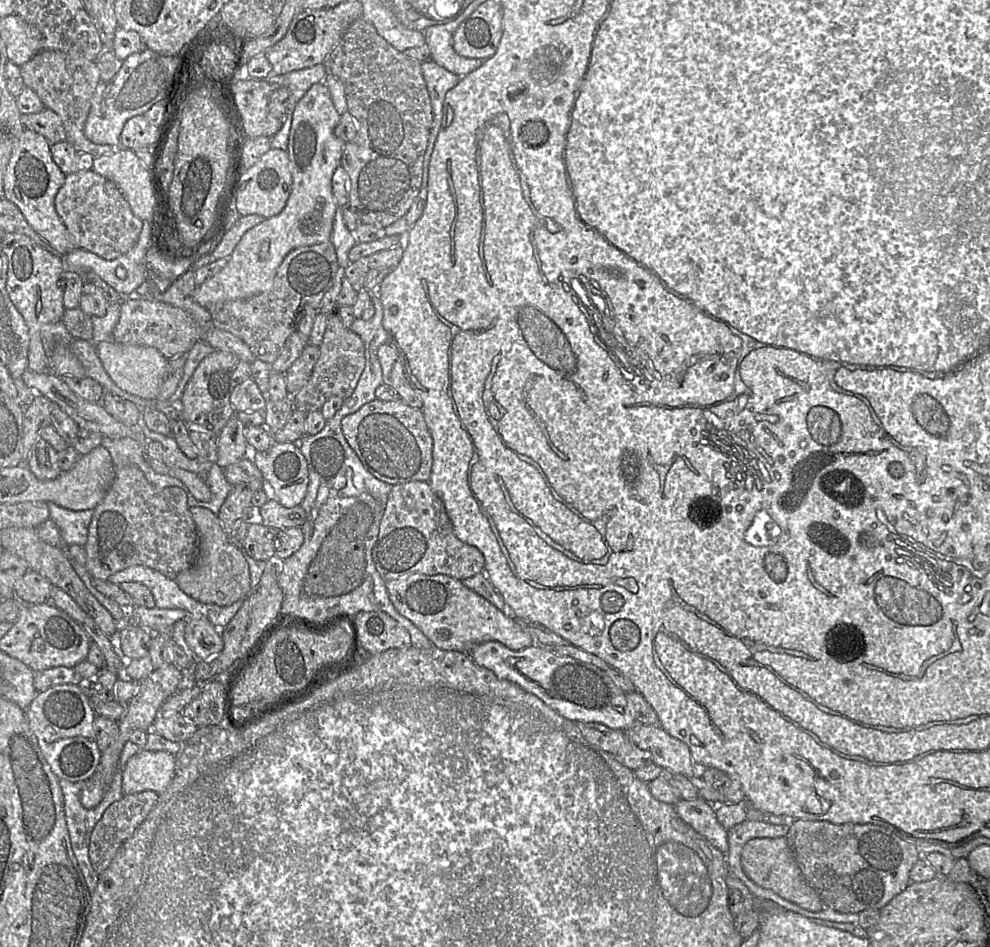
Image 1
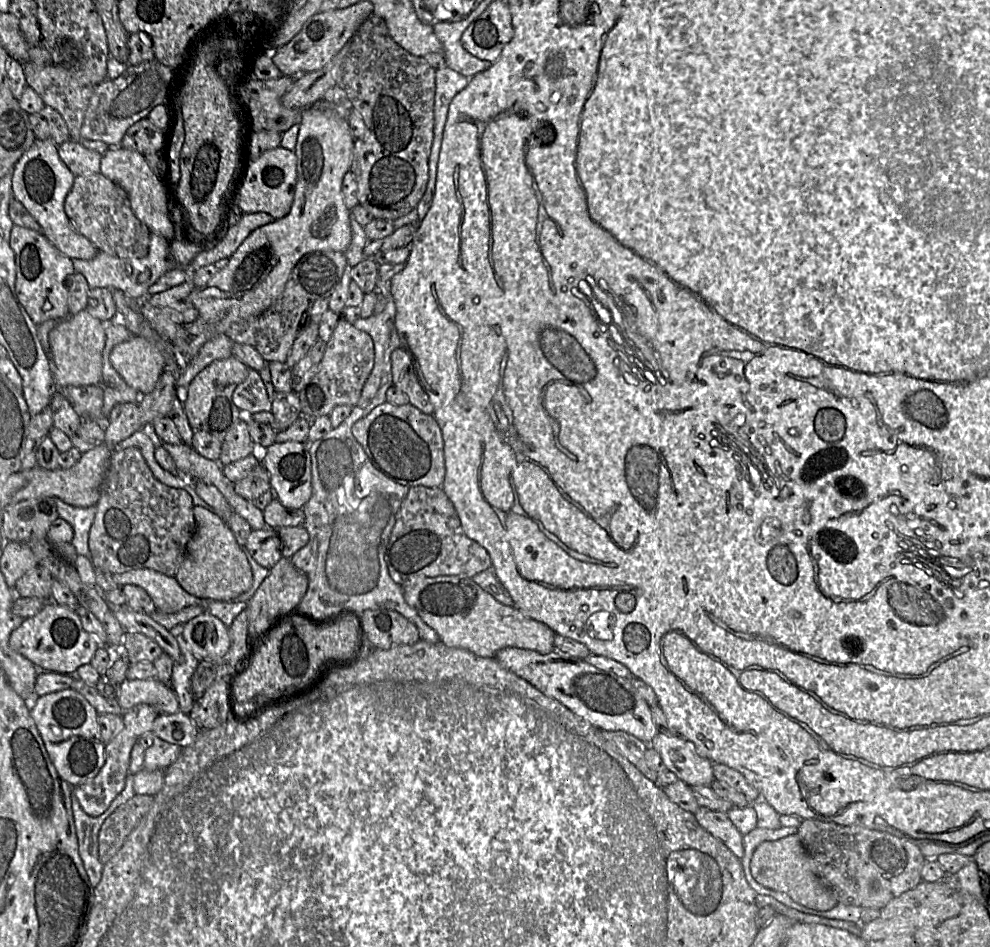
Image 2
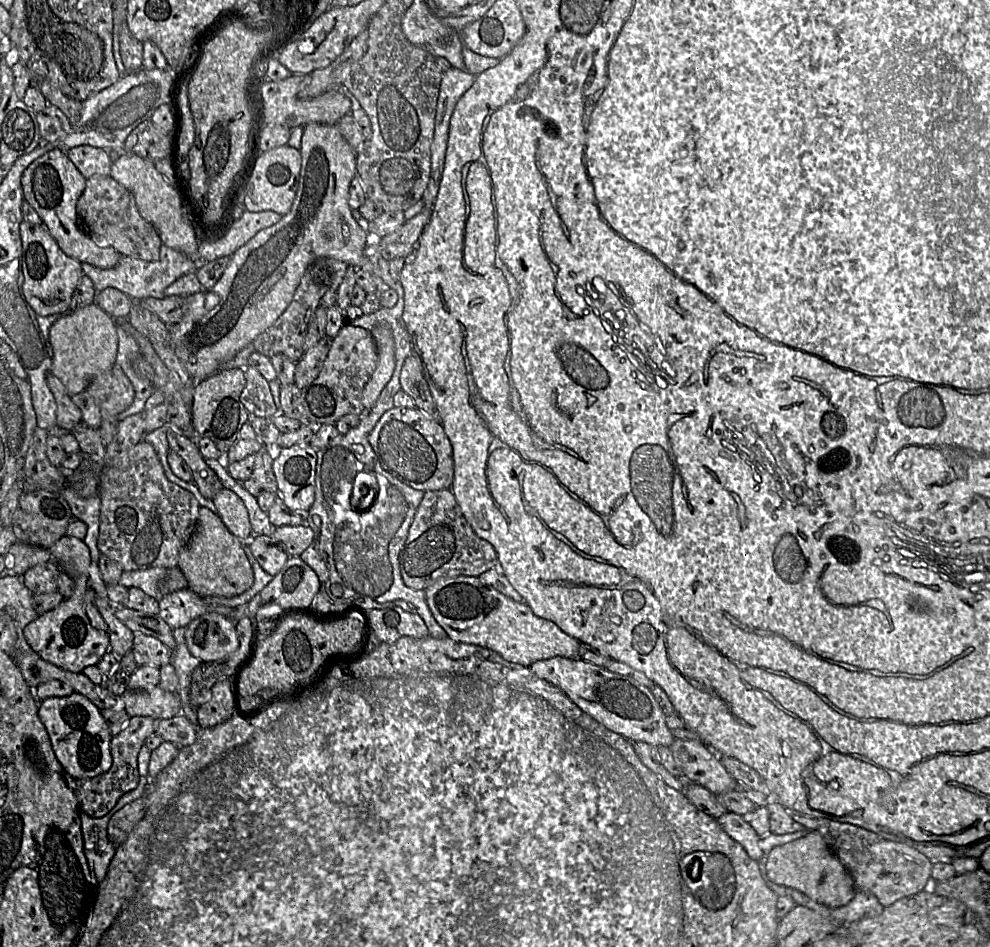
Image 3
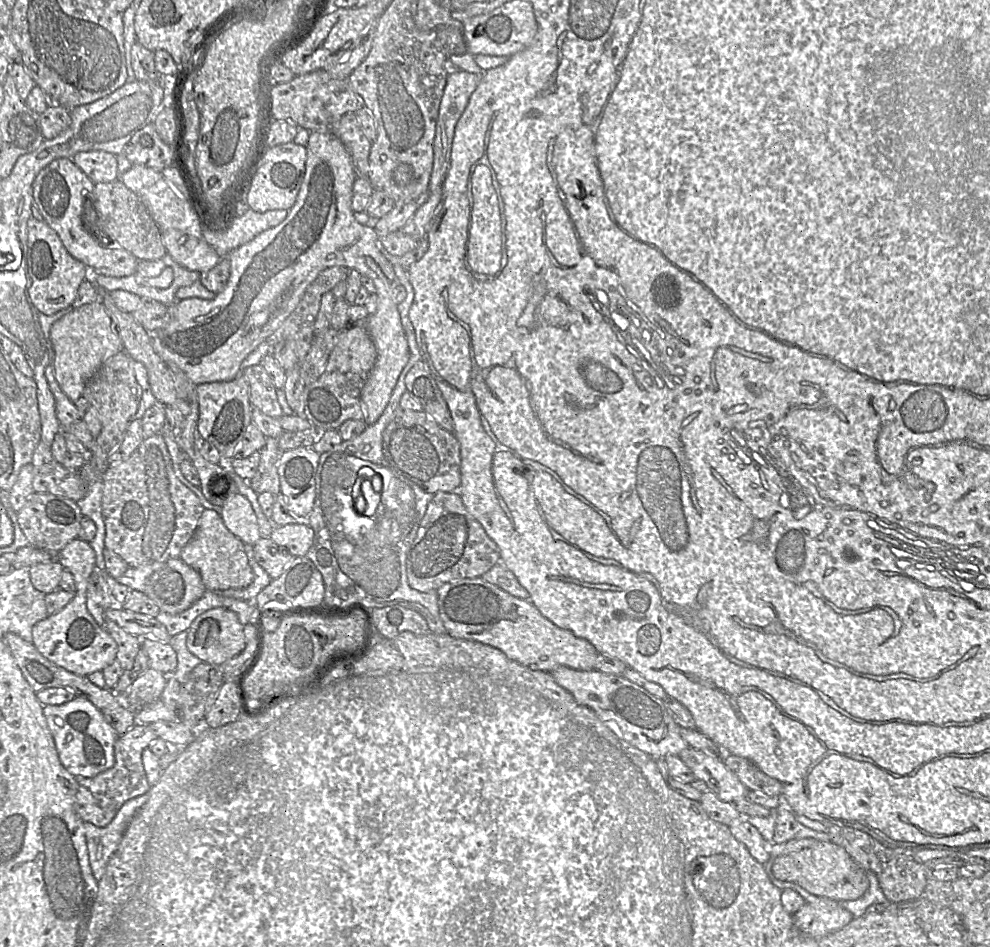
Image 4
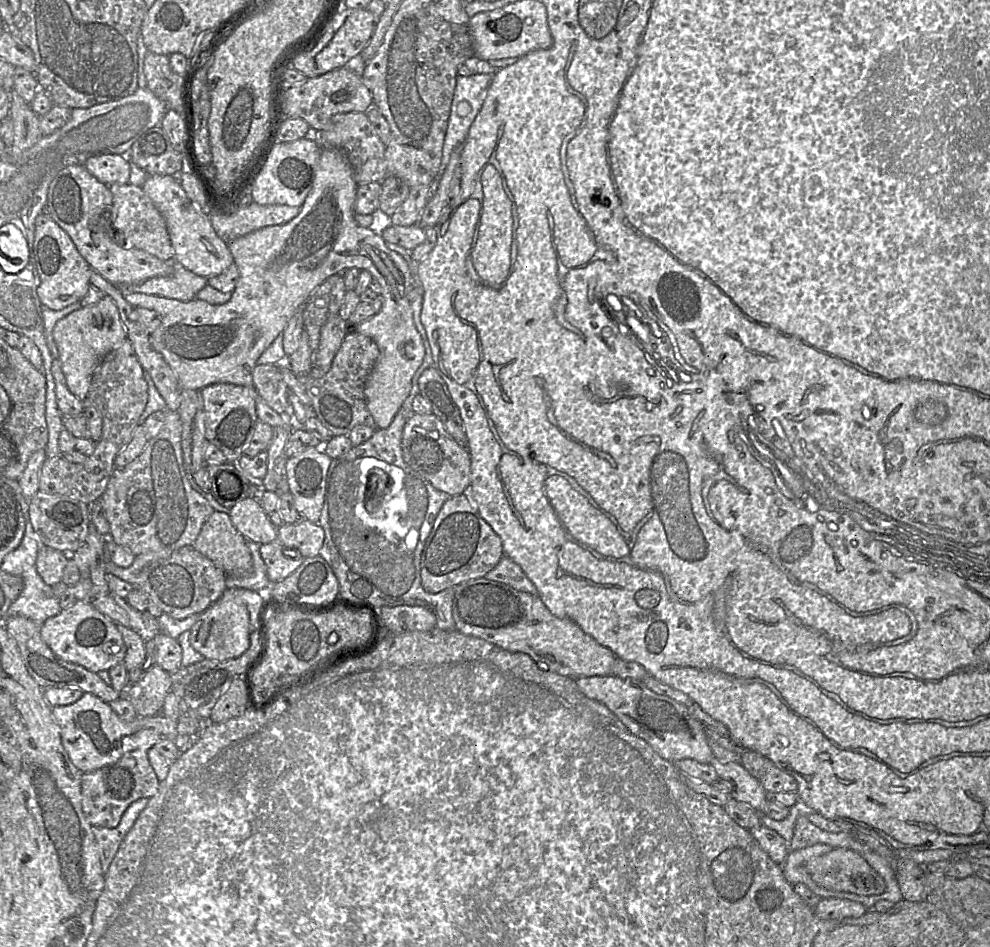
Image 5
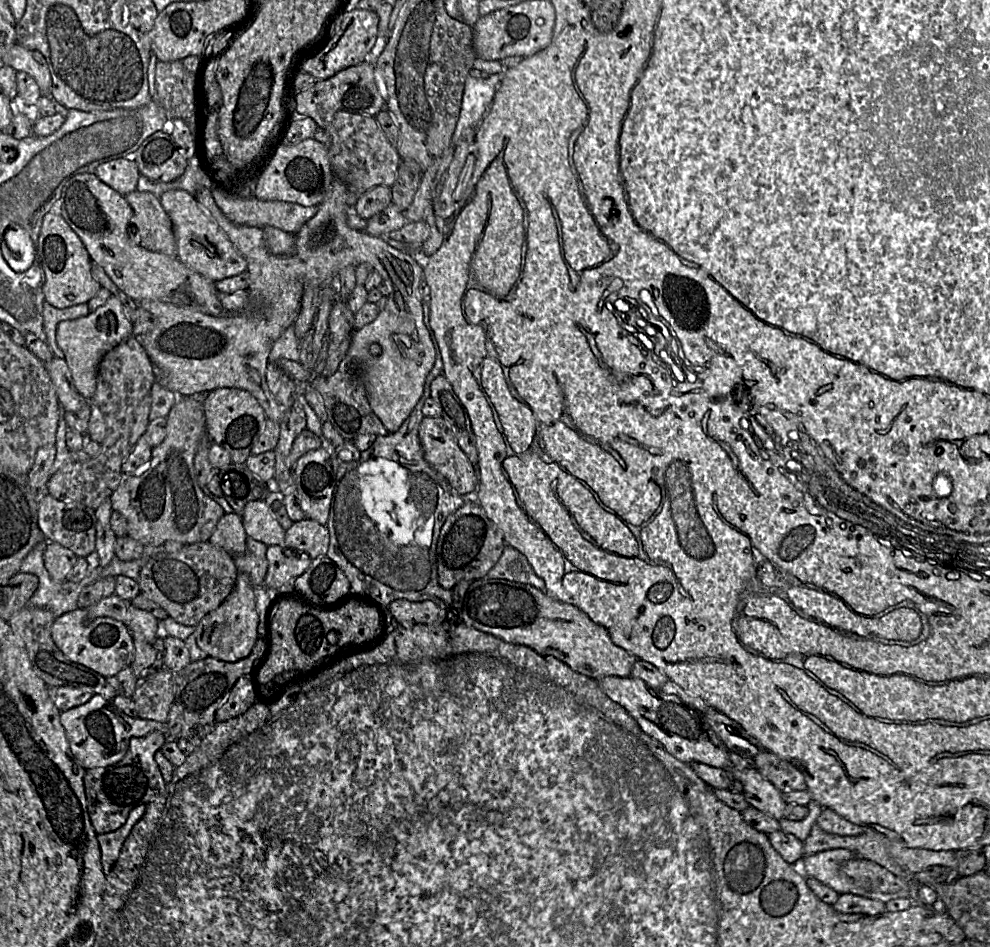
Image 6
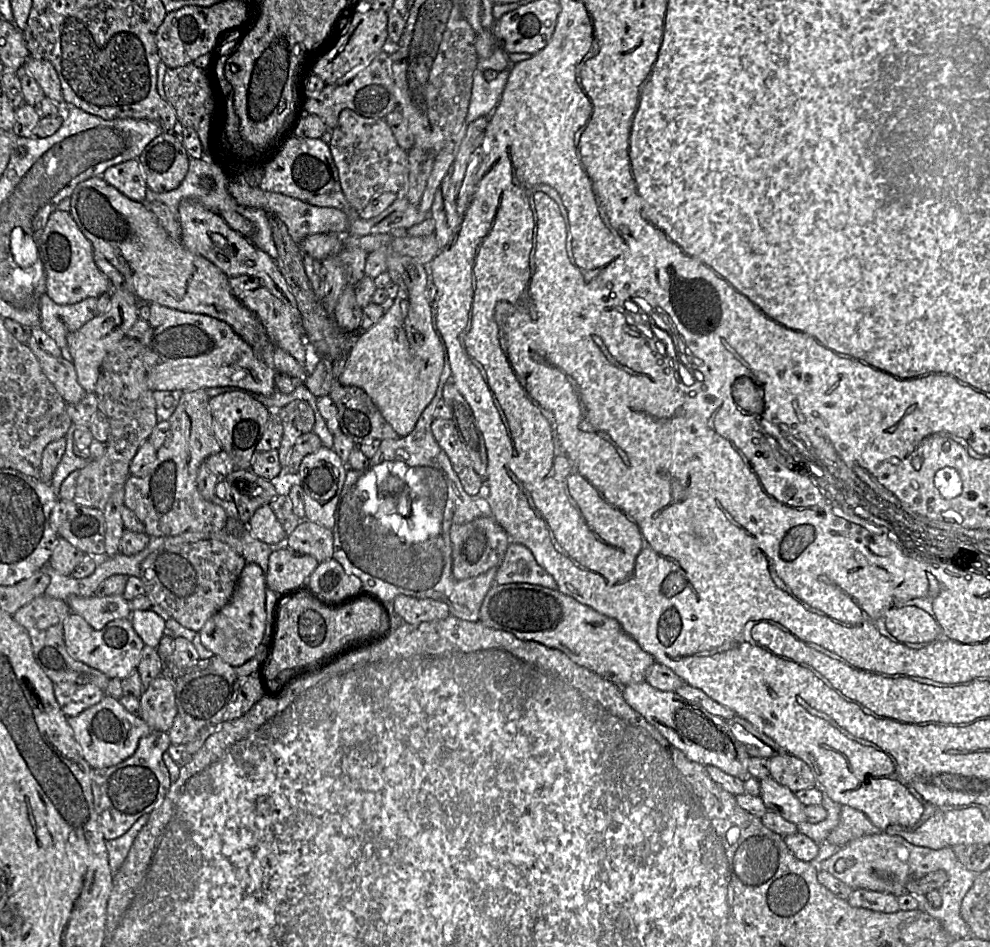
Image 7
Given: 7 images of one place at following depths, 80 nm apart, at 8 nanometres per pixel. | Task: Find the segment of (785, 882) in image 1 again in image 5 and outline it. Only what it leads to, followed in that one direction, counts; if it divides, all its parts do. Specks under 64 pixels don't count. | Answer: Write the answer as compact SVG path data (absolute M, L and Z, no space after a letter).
M835 847L812 858L806 870L825 889L858 895L876 895L885 890L883 877L857 852Z

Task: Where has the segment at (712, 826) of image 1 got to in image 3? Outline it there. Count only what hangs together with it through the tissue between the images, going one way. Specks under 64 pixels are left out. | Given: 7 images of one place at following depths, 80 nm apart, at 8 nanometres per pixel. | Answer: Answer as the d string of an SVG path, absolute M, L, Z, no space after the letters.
M728 811L716 820L732 839L743 846L753 860L760 861L766 856L759 846L760 836L741 814Z

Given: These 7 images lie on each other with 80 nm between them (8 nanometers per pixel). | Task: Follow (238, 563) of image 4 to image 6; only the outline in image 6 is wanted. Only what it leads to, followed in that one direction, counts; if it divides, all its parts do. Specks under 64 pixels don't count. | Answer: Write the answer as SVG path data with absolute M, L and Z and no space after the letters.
M225 513L218 521L209 542L222 548L231 556L241 555L246 550L246 532L241 516Z

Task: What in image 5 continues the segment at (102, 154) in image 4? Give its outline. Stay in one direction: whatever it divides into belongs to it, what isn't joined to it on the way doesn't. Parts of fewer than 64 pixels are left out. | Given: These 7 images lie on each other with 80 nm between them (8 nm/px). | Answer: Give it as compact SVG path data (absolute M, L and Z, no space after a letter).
M104 155L89 158L83 166L101 183L122 185L129 183L131 164L127 156Z

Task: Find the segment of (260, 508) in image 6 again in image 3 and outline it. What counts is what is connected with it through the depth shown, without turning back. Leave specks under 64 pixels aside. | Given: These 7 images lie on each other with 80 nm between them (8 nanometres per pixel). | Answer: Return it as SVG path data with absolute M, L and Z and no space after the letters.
M223 488L212 499L218 515L229 531L240 540L253 535L248 511L242 499L233 491Z

